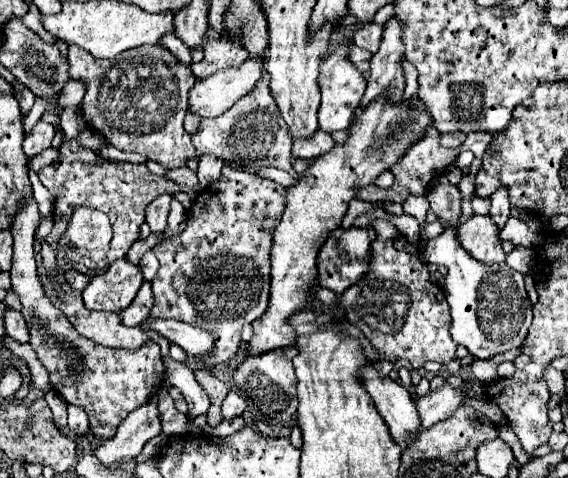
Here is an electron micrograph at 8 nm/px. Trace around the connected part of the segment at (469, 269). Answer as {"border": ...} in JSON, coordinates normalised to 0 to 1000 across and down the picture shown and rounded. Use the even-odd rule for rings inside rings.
{"border":[[[775,364],[768,368],[768,377],[761,377],[750,414],[757,418],[757,439],[782,469],[782,485],[764,502],[739,506],[739,519],[750,548],[778,552],[789,561],[789,573],[782,582],[782,611],[796,653],[796,707],[806,720],[820,724],[827,741],[845,753],[919,724],[937,674],[937,636],[923,603],[923,577],[901,565],[894,552],[845,548],[824,523],[813,519],[806,502],[813,406],[803,385],[789,381],[785,364]]]}

